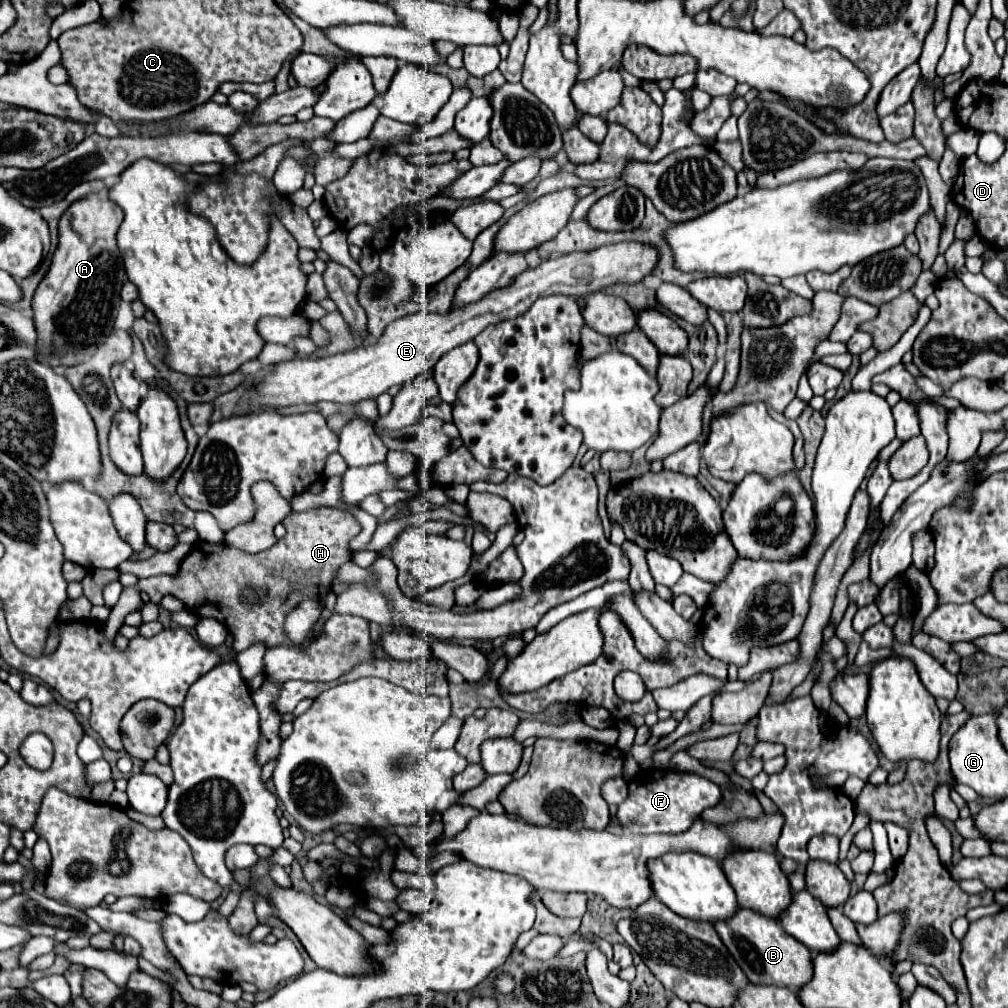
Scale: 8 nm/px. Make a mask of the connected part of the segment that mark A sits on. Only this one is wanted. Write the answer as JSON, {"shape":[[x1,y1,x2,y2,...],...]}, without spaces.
{"shape":[[91,194,91,198,83,198,81,202,73,202,59,224,59,246,53,254,51,266,35,290,33,296,33,322,37,330,37,360,57,366,75,366,85,362,95,354,95,350,107,340,113,330,117,310,119,310,119,290,125,282,123,258,115,244,115,234,123,222,123,210,111,202,109,198,101,198]]}

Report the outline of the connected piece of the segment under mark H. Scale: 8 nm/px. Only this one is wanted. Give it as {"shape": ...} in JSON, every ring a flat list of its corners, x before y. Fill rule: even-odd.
{"shape":[[319,506,313,510,305,510,305,512,291,512,285,520,285,536,279,538,269,550,257,552,257,554,249,554,245,550,237,550,231,544,219,542,219,544,211,544,211,542,195,542,191,552,183,558,183,562,179,564,177,574,163,574,163,576,149,576,139,580,137,588,139,590,147,590,149,598,159,604,161,598,165,594,173,594,177,596,189,612,193,612,199,618,215,618,221,624,225,624,225,628,233,634,233,650,235,652,243,652,253,644,265,644,265,648,273,648,273,646,295,646,295,648,309,648,309,644,315,638,315,628,311,630,309,638,303,644,295,644,287,632,285,632,285,618,303,602,303,600,315,600,321,608,325,602,325,596,331,592,333,580,337,578,337,570,351,560,351,548,349,542,361,532,359,522,343,510,337,508,327,508,327,506],[243,590,253,590,257,594,257,602,249,602,243,596]]}

